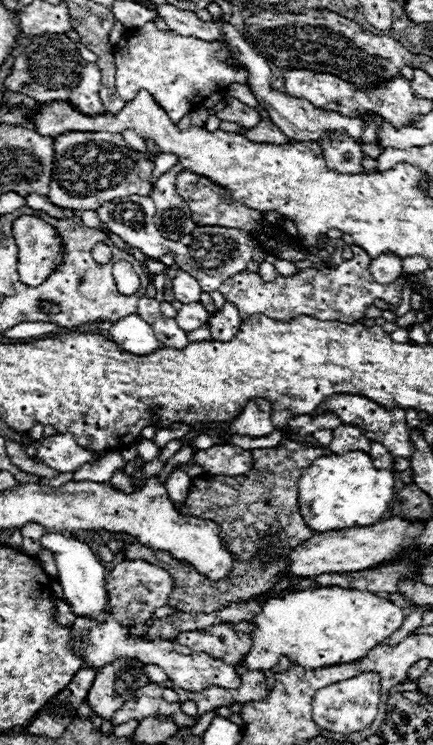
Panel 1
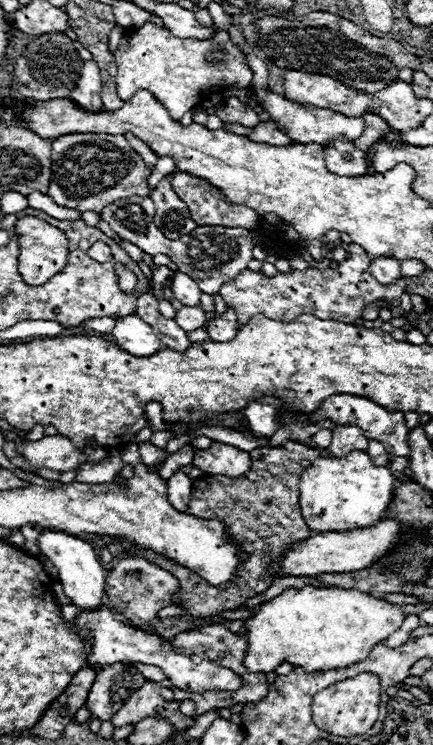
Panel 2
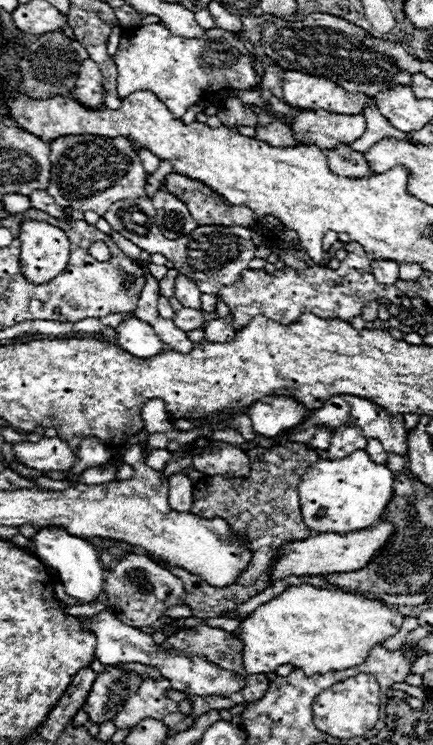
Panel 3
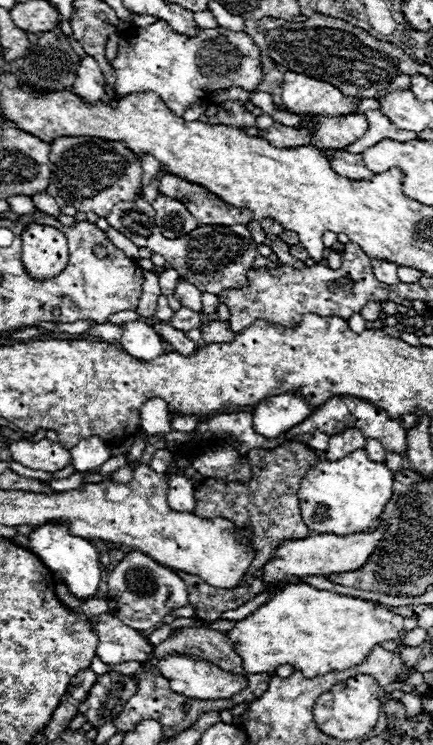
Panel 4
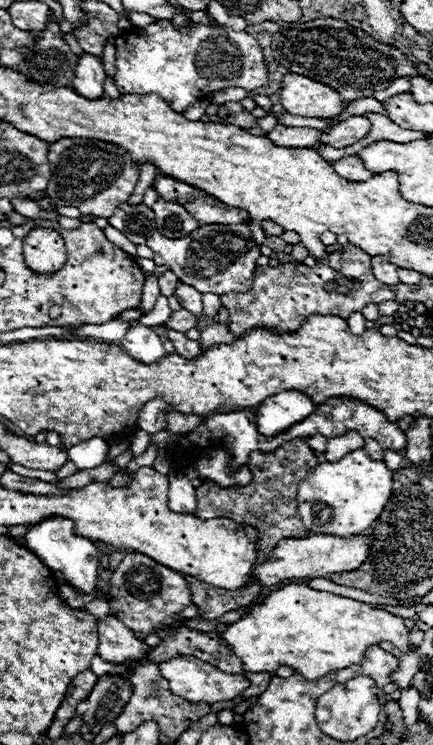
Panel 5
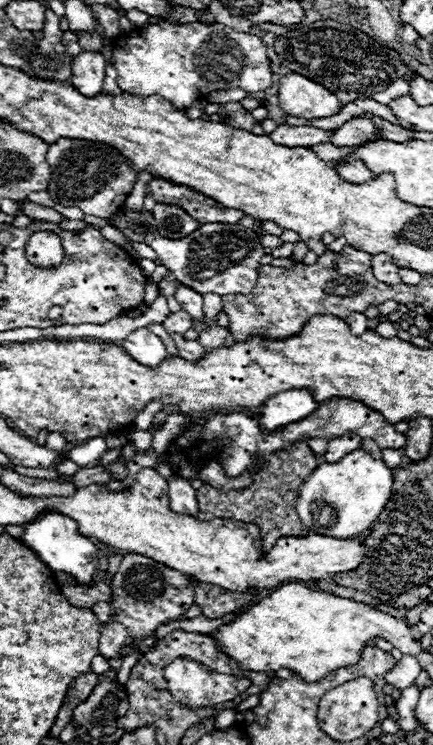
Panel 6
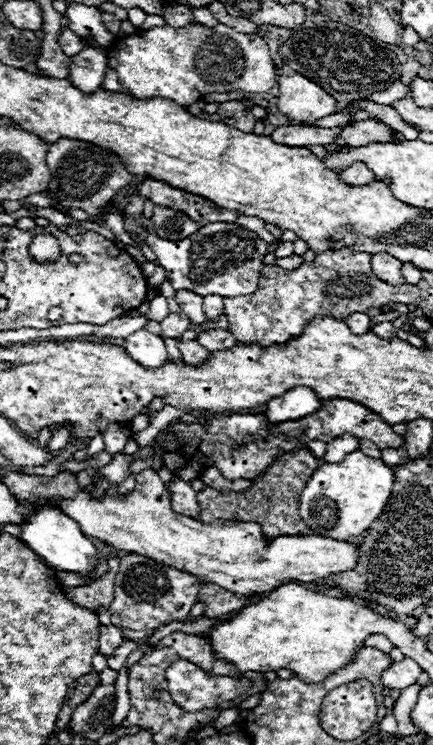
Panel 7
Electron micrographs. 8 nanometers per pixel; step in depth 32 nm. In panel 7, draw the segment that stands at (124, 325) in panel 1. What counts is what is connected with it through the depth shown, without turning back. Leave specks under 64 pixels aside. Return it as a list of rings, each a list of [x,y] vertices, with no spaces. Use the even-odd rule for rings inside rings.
[[[136,330],[124,340],[124,350],[138,362],[148,368],[158,368],[166,362],[168,352],[164,340],[148,330]]]

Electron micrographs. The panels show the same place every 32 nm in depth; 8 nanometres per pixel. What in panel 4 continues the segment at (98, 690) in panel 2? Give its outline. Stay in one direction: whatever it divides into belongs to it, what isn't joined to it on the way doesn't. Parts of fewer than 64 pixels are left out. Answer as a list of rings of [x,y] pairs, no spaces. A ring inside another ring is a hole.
[[[100,674],[86,702],[80,704],[78,712],[82,712],[94,728],[100,728],[106,722],[112,722],[118,712],[122,712],[124,704],[130,700],[130,696],[134,696],[136,688],[138,682],[134,680],[134,674]]]

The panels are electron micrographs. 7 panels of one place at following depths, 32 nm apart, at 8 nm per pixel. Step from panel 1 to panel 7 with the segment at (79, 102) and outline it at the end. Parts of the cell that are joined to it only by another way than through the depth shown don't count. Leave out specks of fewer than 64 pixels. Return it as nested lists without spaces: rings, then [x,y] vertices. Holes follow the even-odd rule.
[[[82,48],[70,62],[70,82],[84,94],[102,88],[106,72],[106,54],[102,48]]]

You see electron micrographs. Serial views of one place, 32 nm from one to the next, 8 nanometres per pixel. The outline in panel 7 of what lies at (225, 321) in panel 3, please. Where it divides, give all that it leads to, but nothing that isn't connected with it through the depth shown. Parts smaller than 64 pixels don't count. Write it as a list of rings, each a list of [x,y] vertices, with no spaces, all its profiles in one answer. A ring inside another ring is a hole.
[[[206,330],[198,336],[198,344],[202,344],[210,352],[216,352],[216,350],[234,346],[236,338],[228,330]]]

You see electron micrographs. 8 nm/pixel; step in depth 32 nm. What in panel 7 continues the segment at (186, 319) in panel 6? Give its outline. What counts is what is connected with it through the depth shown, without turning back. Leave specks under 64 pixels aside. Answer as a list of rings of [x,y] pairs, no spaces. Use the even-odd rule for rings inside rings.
[[[178,312],[178,314],[170,314],[170,316],[166,316],[166,318],[160,322],[160,326],[162,326],[164,336],[168,336],[168,338],[176,338],[176,336],[180,336],[182,332],[190,330],[192,322],[188,320],[188,316],[184,316],[182,312]]]

